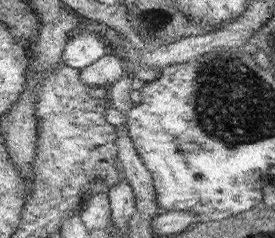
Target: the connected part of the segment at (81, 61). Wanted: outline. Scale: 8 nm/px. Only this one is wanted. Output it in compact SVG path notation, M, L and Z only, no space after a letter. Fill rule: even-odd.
M82 19L83 29L64 46L62 62L81 70L107 53L108 43L102 35L107 26L99 22L94 19Z

